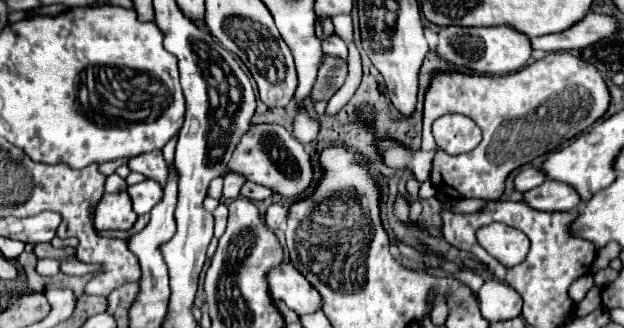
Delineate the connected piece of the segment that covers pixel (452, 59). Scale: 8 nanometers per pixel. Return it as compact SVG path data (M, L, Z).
M442 27L436 45L438 59L456 69L470 69L478 75L506 75L522 69L530 59L530 39L510 27Z

